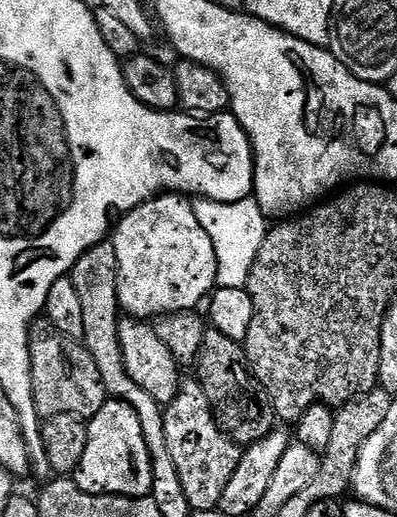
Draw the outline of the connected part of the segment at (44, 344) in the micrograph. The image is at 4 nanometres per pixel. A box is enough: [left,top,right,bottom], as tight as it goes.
[29,320,109,420]

